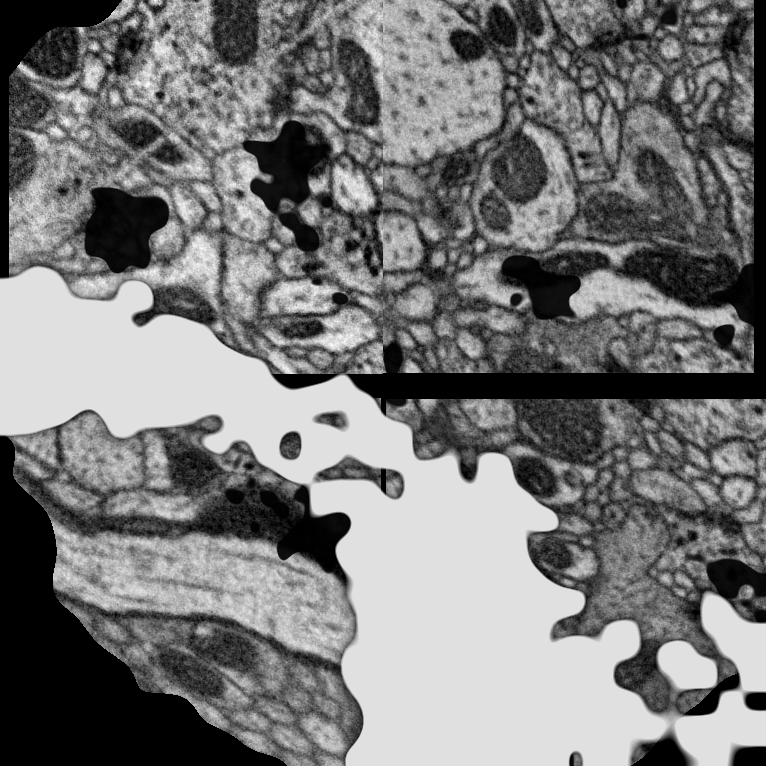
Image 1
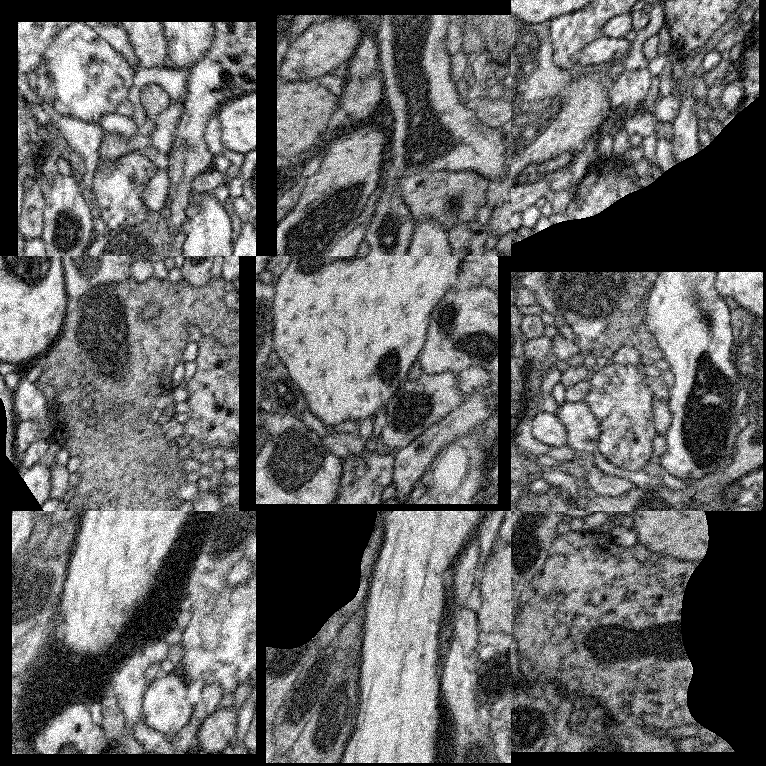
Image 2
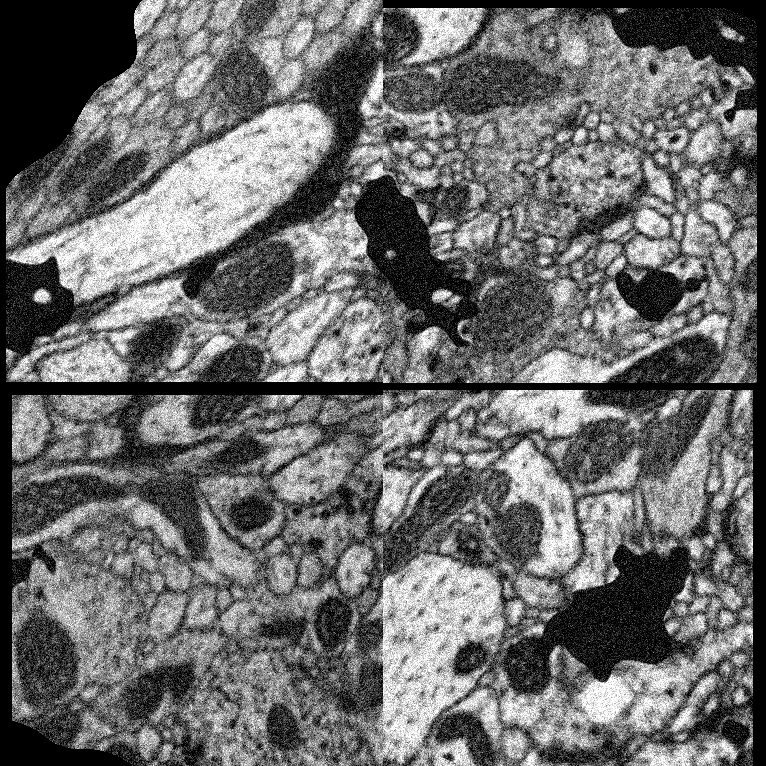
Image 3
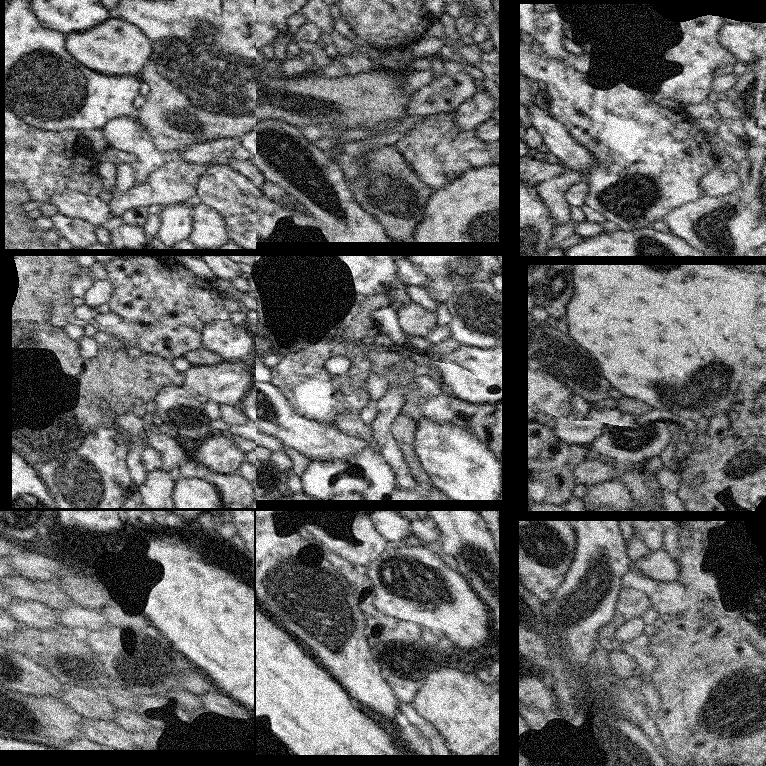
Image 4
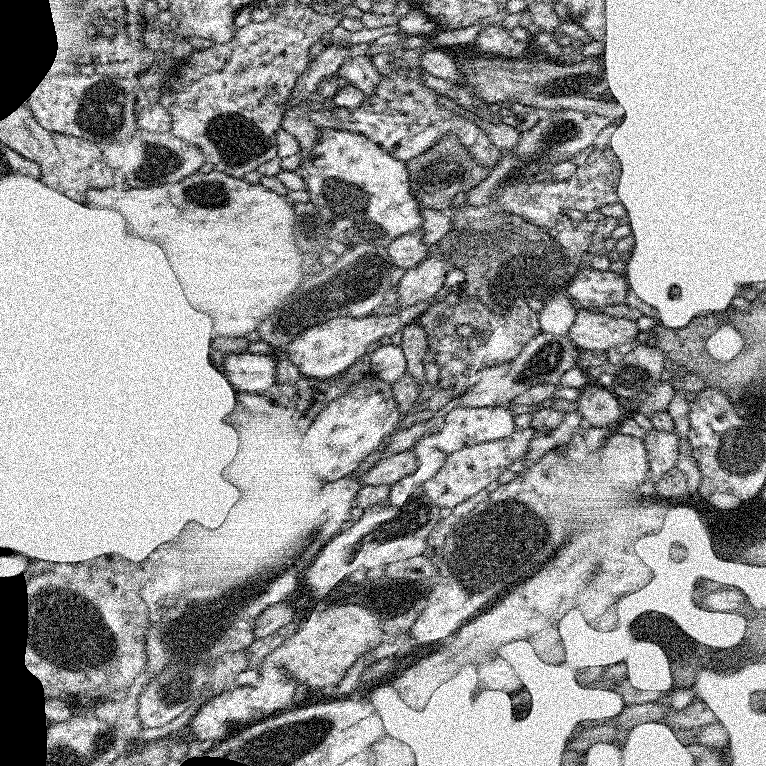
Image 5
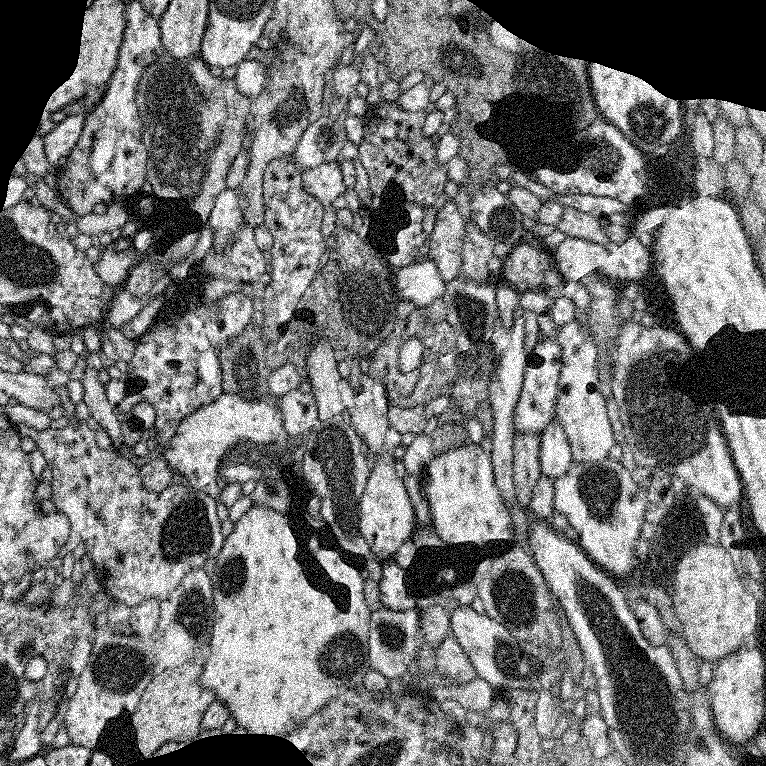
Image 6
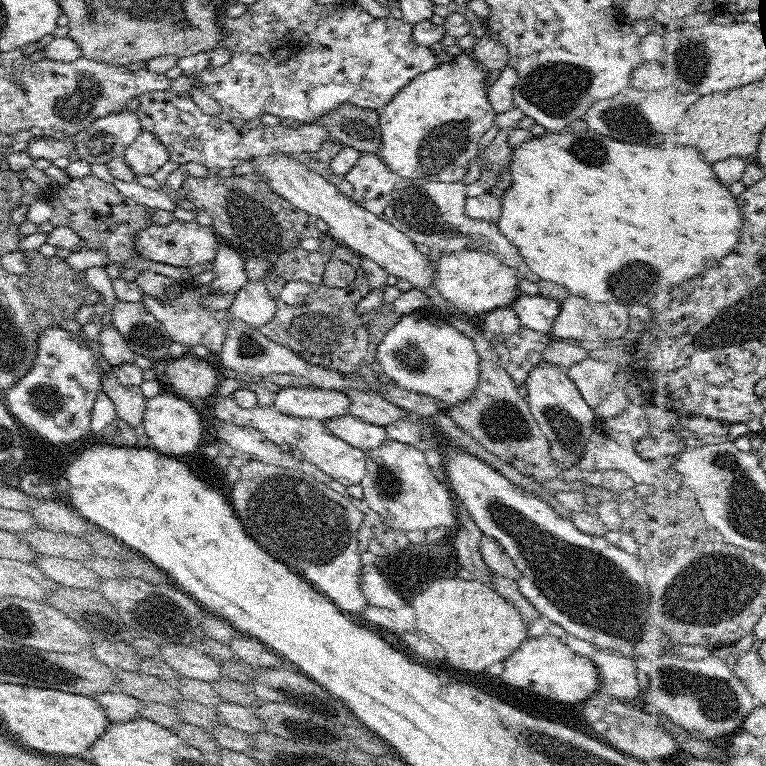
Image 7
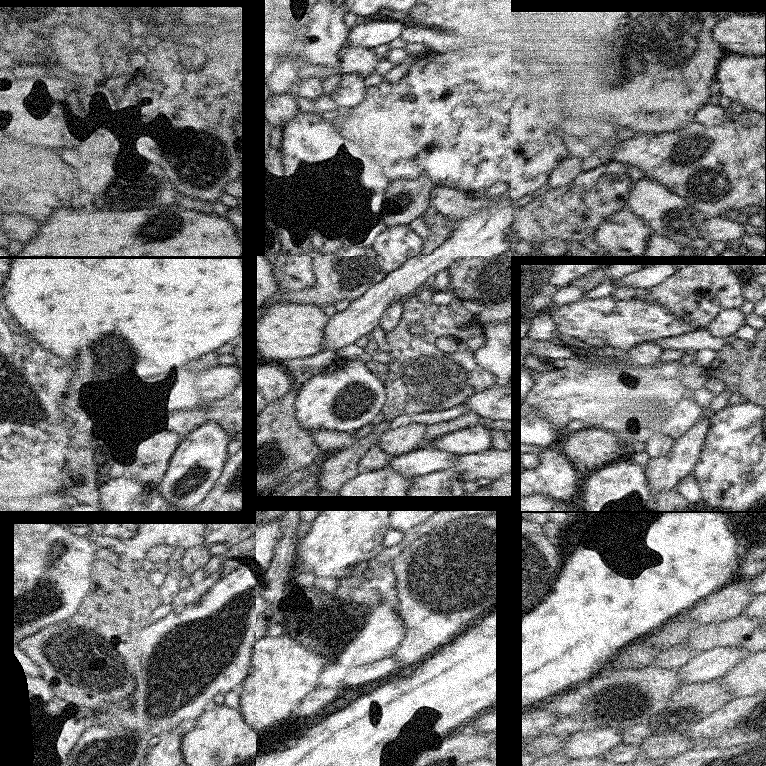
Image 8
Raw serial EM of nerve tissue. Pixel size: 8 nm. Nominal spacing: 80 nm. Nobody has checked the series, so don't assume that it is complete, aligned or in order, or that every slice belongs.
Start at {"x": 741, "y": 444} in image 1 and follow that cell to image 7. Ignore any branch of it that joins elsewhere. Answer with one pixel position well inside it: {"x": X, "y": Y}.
{"x": 145, "y": 155}

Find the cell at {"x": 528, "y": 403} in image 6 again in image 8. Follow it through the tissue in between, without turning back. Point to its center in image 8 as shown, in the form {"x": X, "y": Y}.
{"x": 476, "y": 439}

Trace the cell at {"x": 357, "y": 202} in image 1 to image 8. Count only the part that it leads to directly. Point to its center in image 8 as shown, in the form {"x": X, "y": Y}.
{"x": 217, "y": 383}

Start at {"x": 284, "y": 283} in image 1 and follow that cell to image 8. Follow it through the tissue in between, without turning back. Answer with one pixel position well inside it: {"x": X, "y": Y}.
{"x": 348, "y": 396}

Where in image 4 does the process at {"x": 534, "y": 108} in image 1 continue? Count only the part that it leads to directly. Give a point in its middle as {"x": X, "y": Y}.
{"x": 435, "y": 151}

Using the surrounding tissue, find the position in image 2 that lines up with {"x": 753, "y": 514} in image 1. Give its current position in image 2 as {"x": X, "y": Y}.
{"x": 526, "y": 445}

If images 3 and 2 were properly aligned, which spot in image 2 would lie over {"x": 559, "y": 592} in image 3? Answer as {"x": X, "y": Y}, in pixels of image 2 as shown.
{"x": 362, "y": 471}

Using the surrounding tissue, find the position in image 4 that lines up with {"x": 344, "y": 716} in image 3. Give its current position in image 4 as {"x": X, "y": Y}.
{"x": 748, "y": 397}

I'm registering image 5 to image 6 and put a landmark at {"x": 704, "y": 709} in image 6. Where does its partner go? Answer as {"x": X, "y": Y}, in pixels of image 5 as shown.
{"x": 206, "y": 687}

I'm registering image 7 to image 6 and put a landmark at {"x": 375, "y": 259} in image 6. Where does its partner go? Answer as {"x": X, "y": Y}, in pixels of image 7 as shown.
{"x": 211, "y": 228}

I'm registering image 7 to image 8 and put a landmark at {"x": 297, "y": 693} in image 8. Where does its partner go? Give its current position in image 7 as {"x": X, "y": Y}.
{"x": 437, "y": 631}

